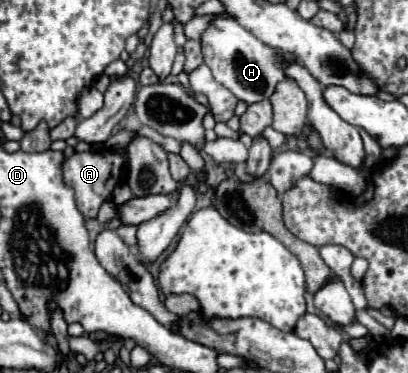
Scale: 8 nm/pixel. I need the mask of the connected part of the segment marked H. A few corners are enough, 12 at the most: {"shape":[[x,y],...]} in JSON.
{"shape":[[232,17],[204,31],[204,63],[246,103],[286,77],[280,51]]}

